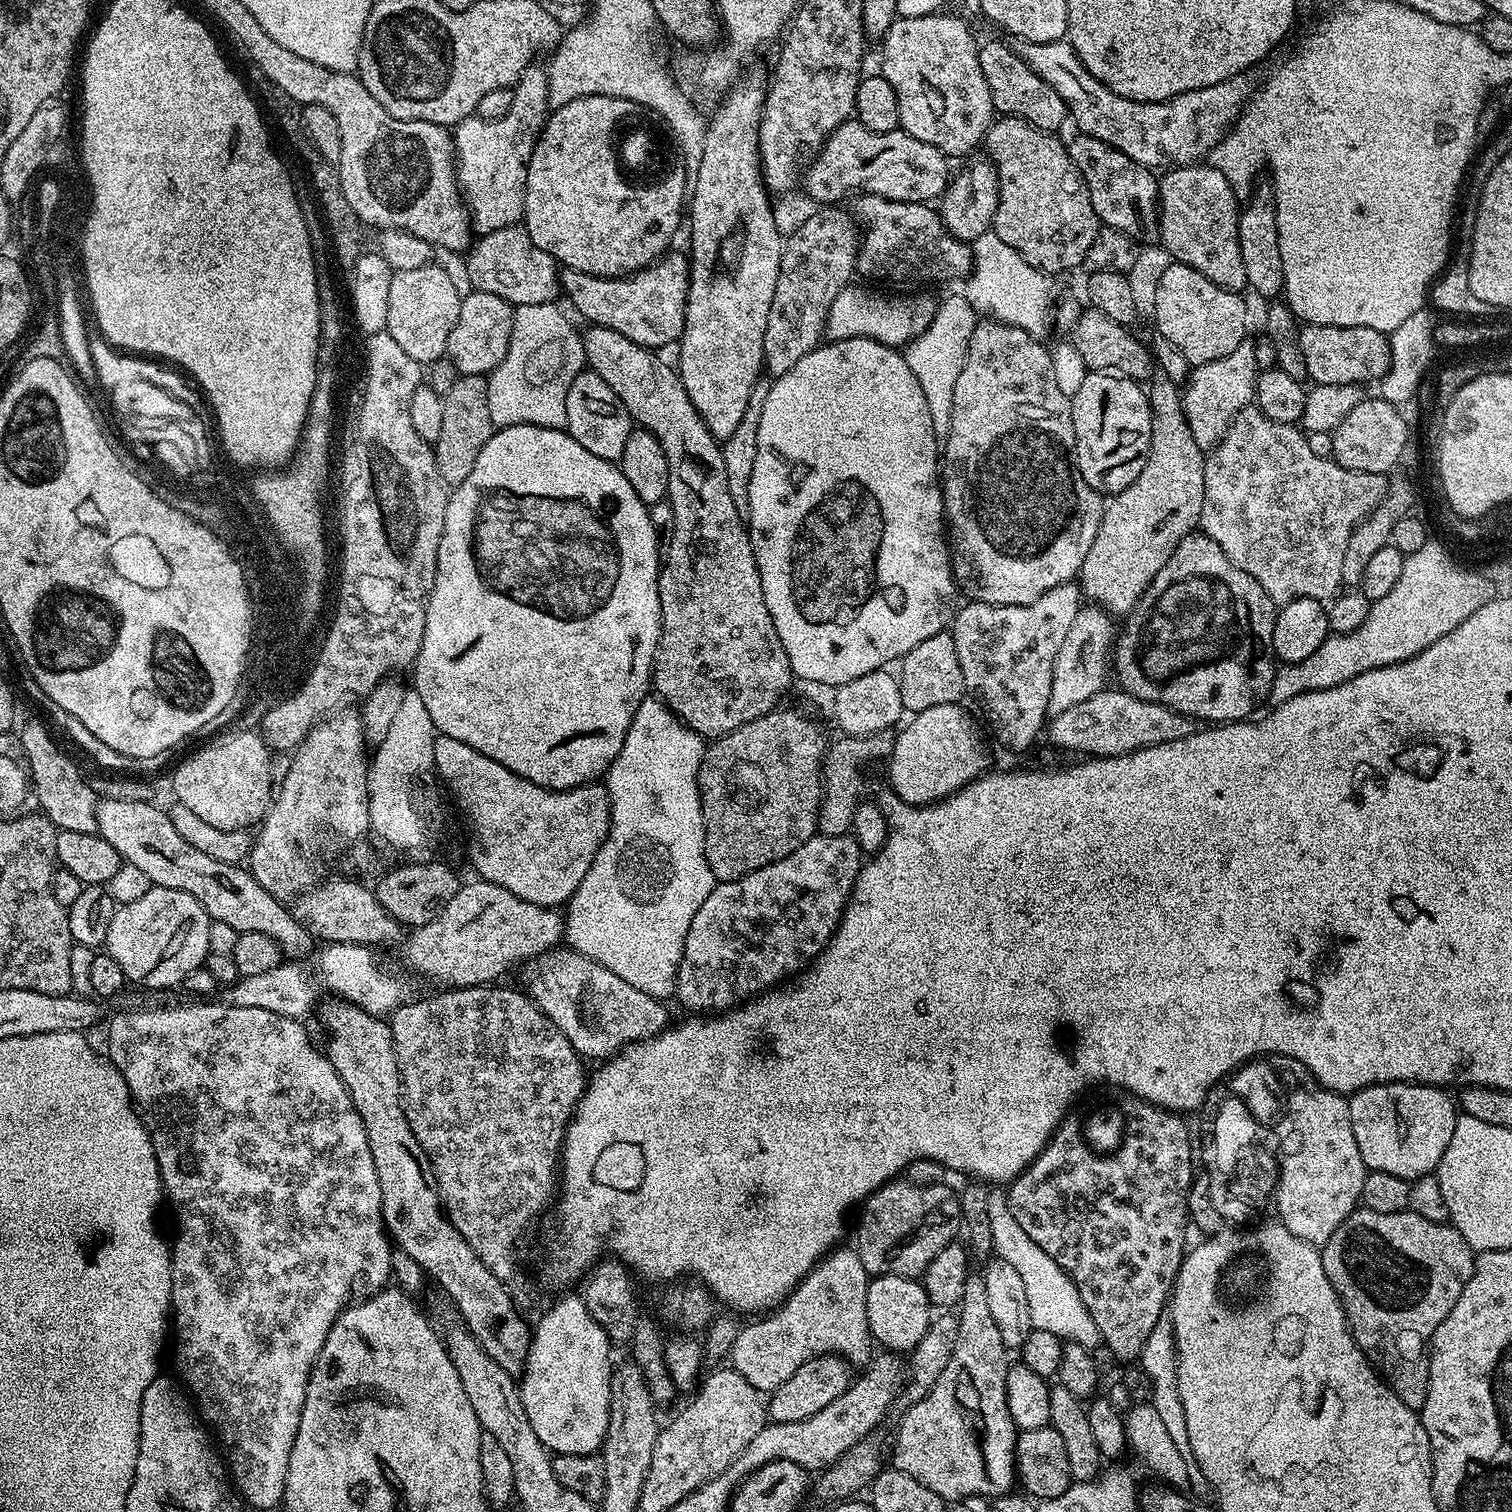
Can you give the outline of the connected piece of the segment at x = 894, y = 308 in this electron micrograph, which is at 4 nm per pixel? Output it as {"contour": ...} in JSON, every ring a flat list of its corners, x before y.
{"contour":[[853,282,841,290,838,298,834,298,834,306,830,306,828,315,826,336,829,341,865,336,899,349,922,334,930,322,934,322,937,303,937,297,887,296,884,292,875,292,872,288,863,288,859,282]]}

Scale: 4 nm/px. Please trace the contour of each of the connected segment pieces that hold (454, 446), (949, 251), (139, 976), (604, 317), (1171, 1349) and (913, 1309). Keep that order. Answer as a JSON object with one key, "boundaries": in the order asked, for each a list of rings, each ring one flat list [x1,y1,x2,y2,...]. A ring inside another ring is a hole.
{"boundaries":[[[468,375,456,380,443,395,442,427,434,443,438,474,448,486,466,482,474,462,478,462,478,454,482,454,482,446,486,446,496,428,490,418,487,377]],[[863,194,857,195,855,200,854,216,862,229,860,249,856,251,856,272,859,275,881,280,884,284,944,284,947,280,959,282,972,272,971,247,949,234,935,207]],[[153,886,150,890,146,890,146,894,142,898,138,898,129,904,121,904,117,907,114,918,110,918,110,930,106,934,106,952,114,958,114,962,118,962,118,966,122,966,122,974,125,975,127,983,141,984,144,988,172,988,183,985,184,979,194,970,205,967,210,952,210,926,213,919,209,916,208,911,198,902,198,898,190,898,190,894,186,894,182,890,170,890,169,888,158,888]],[[669,250,653,264,628,276,595,276,564,268,560,273,560,290,563,299,568,299,576,307,577,314,588,319,589,325,618,330,622,338,630,338,630,342,638,342,643,348,664,350,660,348,679,341,684,329,689,263,685,253,683,256]],[[1161,1318,1158,1326,1154,1326,1154,1330,1150,1330,1150,1338,1146,1338,1146,1345,1142,1346,1138,1357,1138,1364,1144,1367,1145,1374,1152,1379,1152,1400,1150,1399,1150,1407,1152,1410,1158,1412,1158,1418,1166,1426,1166,1431,1170,1434,1171,1441,1174,1442,1175,1446,1178,1446,1182,1458,1185,1459,1186,1471,1189,1474,1188,1488,1193,1493,1204,1491,1207,1493,1210,1485,1207,1478,1202,1474,1202,1470,1198,1470,1198,1462,1190,1450,1190,1438,1186,1438,1186,1414,1182,1410,1182,1398,1178,1398,1176,1339,1172,1333,1171,1319]],[[877,1276,869,1279,866,1318,873,1341,881,1349,897,1354,911,1353,918,1342,922,1342,922,1334,926,1334,933,1315,932,1303,926,1298,926,1290,919,1279,911,1276]]]}

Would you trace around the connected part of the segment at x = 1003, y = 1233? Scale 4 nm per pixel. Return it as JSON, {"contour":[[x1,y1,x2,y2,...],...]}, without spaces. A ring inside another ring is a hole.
{"contour":[[992,1190,988,1193,988,1213,990,1214,990,1234,992,1235,992,1250,999,1259,1005,1260,1018,1270,1022,1277,1023,1285,1026,1286,1026,1306,1030,1310,1030,1322,1035,1330,1050,1330,1050,1334,1059,1336,1061,1340,1093,1349,1101,1343,1098,1326,1090,1318,1078,1290,1072,1279,1018,1226,1014,1214,1010,1214,1008,1194,1004,1190]]}

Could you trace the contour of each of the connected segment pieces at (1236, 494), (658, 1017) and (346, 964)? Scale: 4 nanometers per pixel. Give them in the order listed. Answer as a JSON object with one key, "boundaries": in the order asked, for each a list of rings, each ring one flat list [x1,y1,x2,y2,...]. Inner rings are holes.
{"boundaries":[[[1255,406,1242,409,1232,420,1232,425,1228,428,1219,444,1207,453,1204,461,1204,501,1202,502,1202,514,1200,515,1199,527,1203,535,1208,536,1218,546,1222,546,1222,554,1238,566,1238,570,1246,570,1262,590,1271,598,1272,603,1279,606,1294,602,1294,598,1314,598,1321,602,1328,602,1341,591,1342,585,1342,557,1346,555,1350,534,1362,523,1372,511,1377,508,1384,495,1388,492,1389,477,1384,474,1370,474,1369,472,1359,472,1358,470,1346,470,1335,460,1318,458,1318,454,1313,454,1308,445,1307,435,1295,424,1283,424,1274,422,1262,414,1262,410]],[[557,946,527,961,523,965,523,987,538,1010,566,1034,579,1056,600,1062,615,1056,628,1044,648,1040,669,1027,668,1012,661,1001,642,994,642,990,630,986,630,982,618,978,618,974,606,970,606,966,584,955,583,951,571,952,564,947]],[[324,944,315,957,316,976,320,984,328,992,333,992,333,997,349,1004,357,1004,371,1016,387,1017,397,1008,409,1002,413,995,412,988,404,976,396,972,387,972,380,965,380,960,375,956,373,949,367,944]]]}

